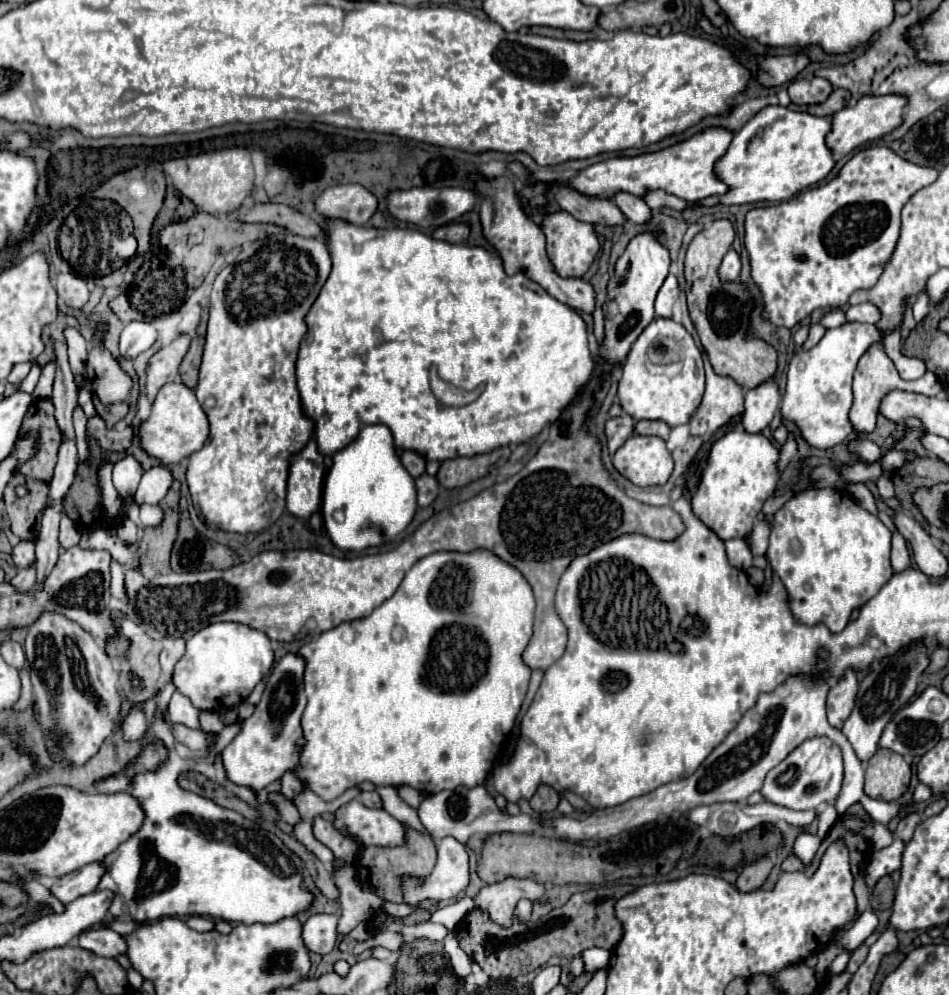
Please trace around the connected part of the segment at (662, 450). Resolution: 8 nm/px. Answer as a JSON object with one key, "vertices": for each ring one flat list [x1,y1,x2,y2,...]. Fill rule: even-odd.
{"vertices":[[630,436,612,458,614,468,636,486,662,486,668,482,674,462,666,442,658,436]]}

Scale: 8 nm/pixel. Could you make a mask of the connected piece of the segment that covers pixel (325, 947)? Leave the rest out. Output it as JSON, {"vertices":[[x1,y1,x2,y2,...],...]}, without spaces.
{"vertices":[[316,914,310,916,302,928,302,942,310,952,328,954,338,944,336,914]]}

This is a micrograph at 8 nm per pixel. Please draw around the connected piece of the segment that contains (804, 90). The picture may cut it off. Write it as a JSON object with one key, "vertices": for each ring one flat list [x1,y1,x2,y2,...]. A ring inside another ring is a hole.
{"vertices":[[810,78,810,80,794,80,788,86,788,94,792,104,820,104,832,92,832,84,824,78]]}

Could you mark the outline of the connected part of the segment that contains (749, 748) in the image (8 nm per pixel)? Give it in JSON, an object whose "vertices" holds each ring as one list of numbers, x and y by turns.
{"vertices":[[792,676,782,686,778,686,770,694,760,694,758,704,748,710,738,726,726,736,726,740,714,748,714,752,704,760,704,764,688,778,664,784,656,788,650,794,644,794,640,798,628,800,626,804,594,810,584,820,574,820,568,816,546,820,550,826,554,826,558,838,570,838,570,840,598,840,598,838,610,838,614,834,620,834,624,830,654,822,658,816,670,816,674,812,686,812,694,806,702,804,716,804,716,802,742,802,752,792,758,792,762,788,762,782,766,774,778,766,794,748,798,748,804,740,814,736,828,736,834,740,842,752,844,752,844,780,842,780,842,792,838,794,838,800,834,802,834,808,838,814,844,814,848,806,854,802,864,804,866,812,880,824,888,824,898,812,900,804,896,802,882,802,872,800,864,794,864,768,860,760,856,758,850,742,846,736,832,728,826,720,826,694,828,694,828,682,818,676]]}

